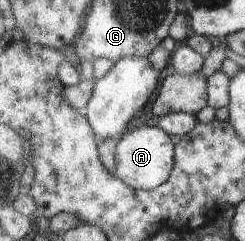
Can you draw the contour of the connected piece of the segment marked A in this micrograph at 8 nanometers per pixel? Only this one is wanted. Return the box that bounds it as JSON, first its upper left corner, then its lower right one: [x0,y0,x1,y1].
[116,125,176,190]

